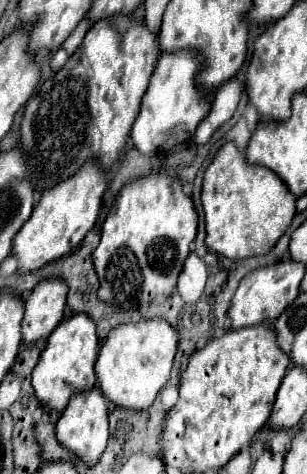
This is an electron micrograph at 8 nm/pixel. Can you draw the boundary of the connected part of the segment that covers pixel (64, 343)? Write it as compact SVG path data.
M73 315L65 321L61 321L57 325L57 329L51 333L51 337L47 339L47 345L39 357L39 363L33 369L31 385L33 385L35 397L39 399L39 403L45 409L61 415L63 409L67 407L69 399L75 393L93 389L97 383L95 369L93 369L97 353L99 353L99 337L95 333L93 321L89 321L89 317Z

